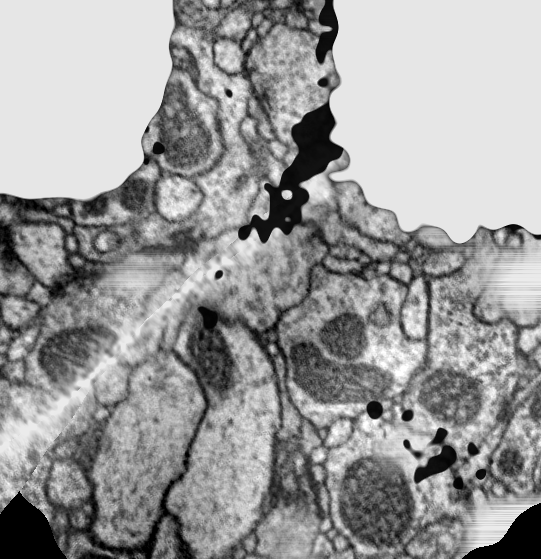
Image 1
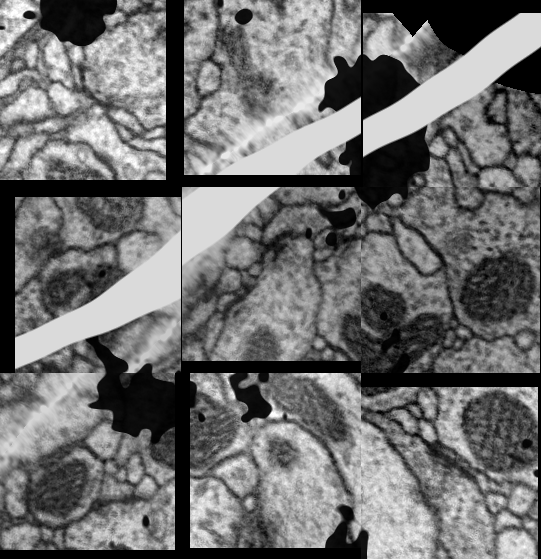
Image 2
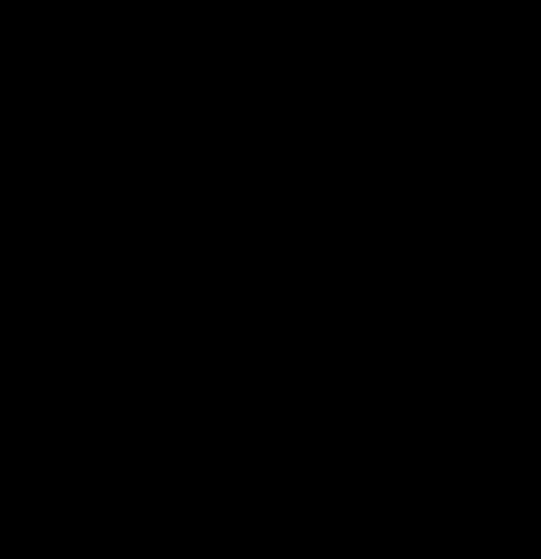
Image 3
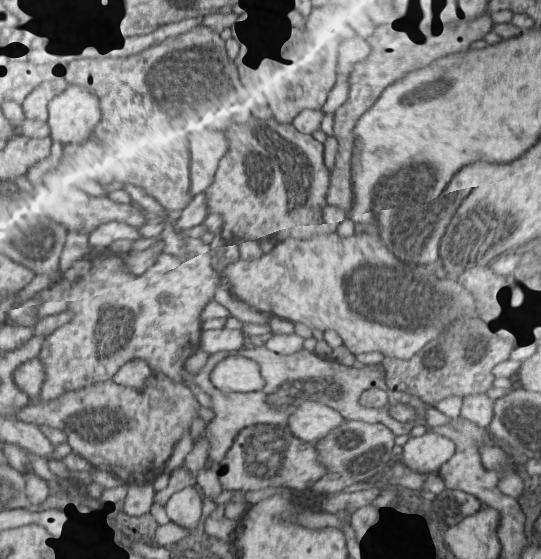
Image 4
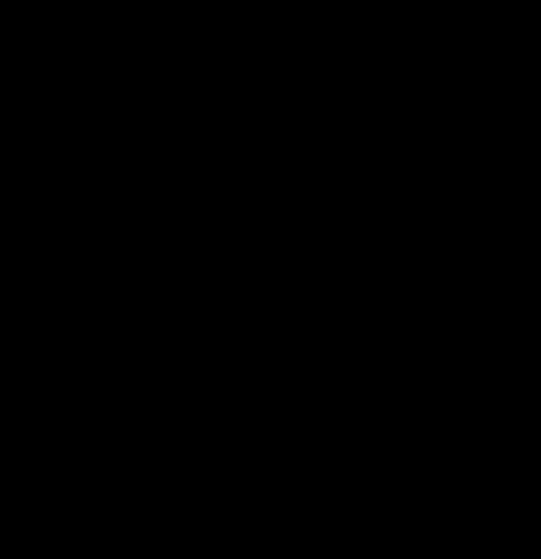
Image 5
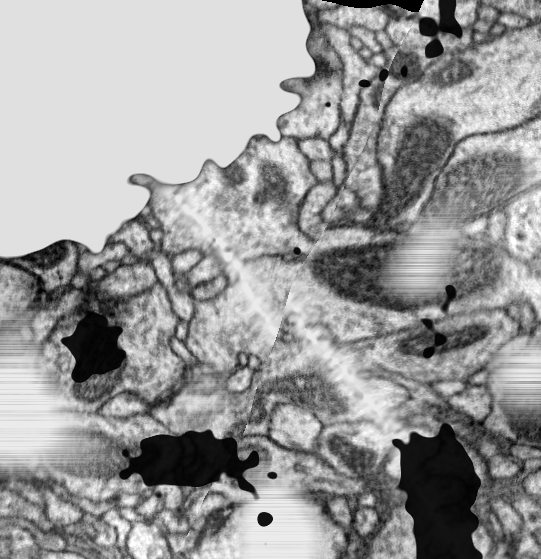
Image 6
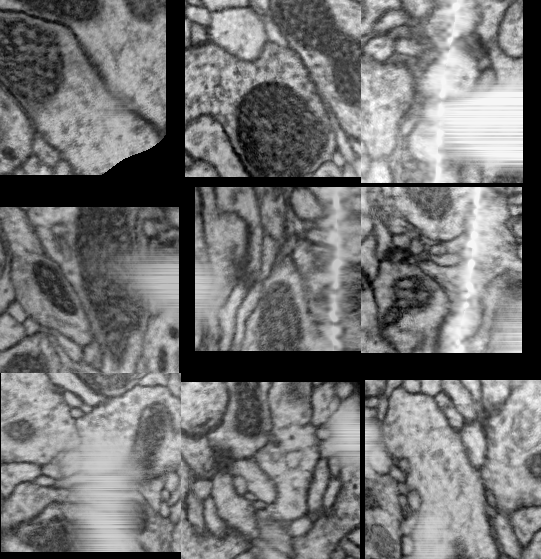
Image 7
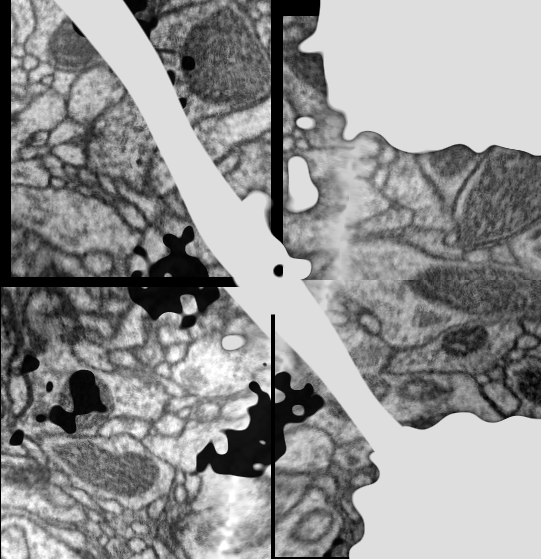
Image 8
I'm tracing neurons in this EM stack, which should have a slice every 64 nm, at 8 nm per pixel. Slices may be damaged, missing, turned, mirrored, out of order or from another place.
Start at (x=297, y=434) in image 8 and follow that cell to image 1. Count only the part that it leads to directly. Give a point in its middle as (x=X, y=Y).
(x=177, y=198)

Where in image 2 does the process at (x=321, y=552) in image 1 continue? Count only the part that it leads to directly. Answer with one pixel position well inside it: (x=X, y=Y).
(x=495, y=502)

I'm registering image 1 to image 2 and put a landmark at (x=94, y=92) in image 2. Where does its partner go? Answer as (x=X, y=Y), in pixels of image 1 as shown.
(x=251, y=70)

